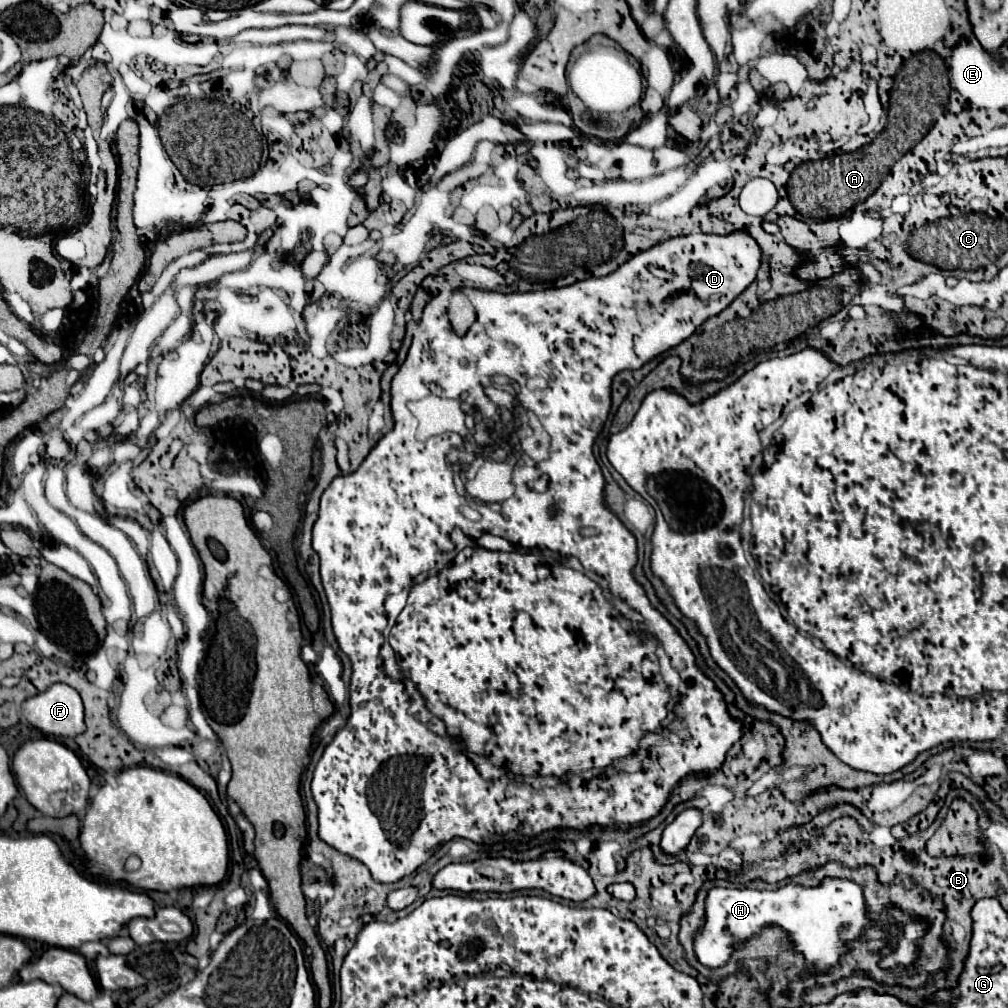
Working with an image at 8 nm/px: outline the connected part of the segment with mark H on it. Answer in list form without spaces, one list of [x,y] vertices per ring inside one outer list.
[[[825,877],[817,887],[803,887],[803,885],[797,885],[797,883],[789,883],[785,887],[767,889],[767,891],[713,887],[713,889],[707,891],[707,897],[705,897],[703,919],[705,919],[705,923],[693,939],[693,949],[695,949],[699,963],[709,967],[709,969],[717,969],[717,967],[727,965],[727,961],[729,961],[729,957],[735,949],[739,949],[751,937],[757,937],[763,931],[763,927],[777,925],[787,933],[789,941],[793,943],[793,951],[801,953],[803,959],[805,959],[805,965],[809,969],[813,969],[817,975],[823,975],[825,971],[837,967],[839,959],[847,953],[849,943],[861,939],[865,929],[873,925],[873,921],[867,915],[863,887],[855,881],[839,879],[839,877]]]

